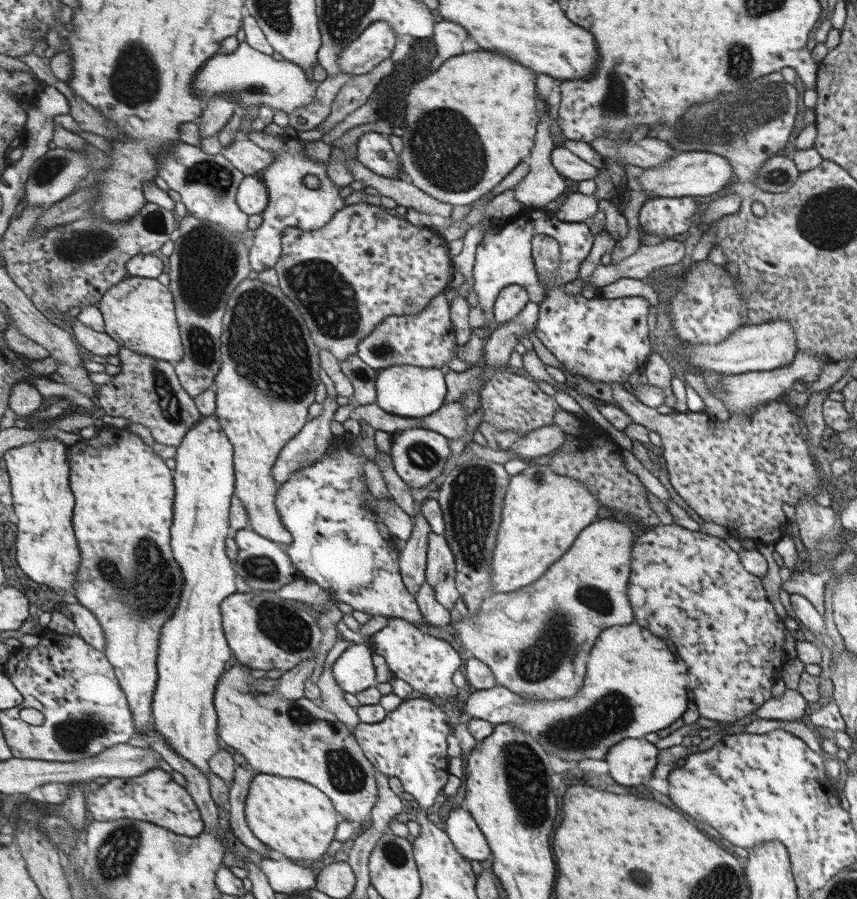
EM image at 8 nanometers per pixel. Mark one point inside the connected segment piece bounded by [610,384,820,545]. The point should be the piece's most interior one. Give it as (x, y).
(740, 479)

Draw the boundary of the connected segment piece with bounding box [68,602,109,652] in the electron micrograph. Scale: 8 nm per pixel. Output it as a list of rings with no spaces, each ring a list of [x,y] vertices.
[[[81,602],[68,604],[68,608],[70,608],[72,620],[80,628],[79,635],[95,648],[106,652],[106,649],[109,649],[108,638],[106,638],[104,625],[98,620],[98,616]]]

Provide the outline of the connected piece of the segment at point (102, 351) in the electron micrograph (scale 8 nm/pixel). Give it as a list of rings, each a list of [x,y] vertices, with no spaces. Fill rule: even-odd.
[[[77,317],[69,322],[72,323],[77,340],[79,340],[86,349],[103,357],[118,356],[123,345],[111,334],[100,332],[88,326]]]

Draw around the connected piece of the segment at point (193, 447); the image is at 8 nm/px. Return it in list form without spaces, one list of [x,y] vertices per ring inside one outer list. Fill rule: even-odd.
[[[217,414],[212,416],[205,416],[206,418],[186,435],[185,442],[179,447],[179,453],[176,458],[176,484],[177,484],[177,502],[175,508],[176,512],[176,524],[174,524],[174,550],[176,550],[177,561],[183,568],[183,575],[185,576],[185,591],[181,600],[181,606],[178,607],[176,614],[173,619],[165,625],[165,629],[161,641],[161,655],[159,660],[159,672],[160,680],[158,682],[158,691],[156,697],[154,697],[154,714],[156,716],[156,727],[166,738],[169,739],[169,743],[174,750],[180,752],[180,755],[186,757],[186,759],[192,761],[200,771],[204,771],[207,775],[213,772],[210,761],[221,752],[222,742],[220,742],[220,724],[219,724],[219,712],[215,700],[217,699],[217,689],[221,683],[222,675],[228,670],[228,662],[232,660],[232,656],[235,656],[233,648],[230,646],[229,638],[225,632],[225,624],[223,623],[223,610],[222,605],[230,595],[238,593],[238,571],[234,567],[235,562],[229,555],[229,537],[234,535],[233,524],[231,518],[233,518],[233,499],[237,496],[237,465],[236,465],[236,454],[237,450],[234,446],[233,441],[227,435],[225,428],[222,427],[222,422]]]

